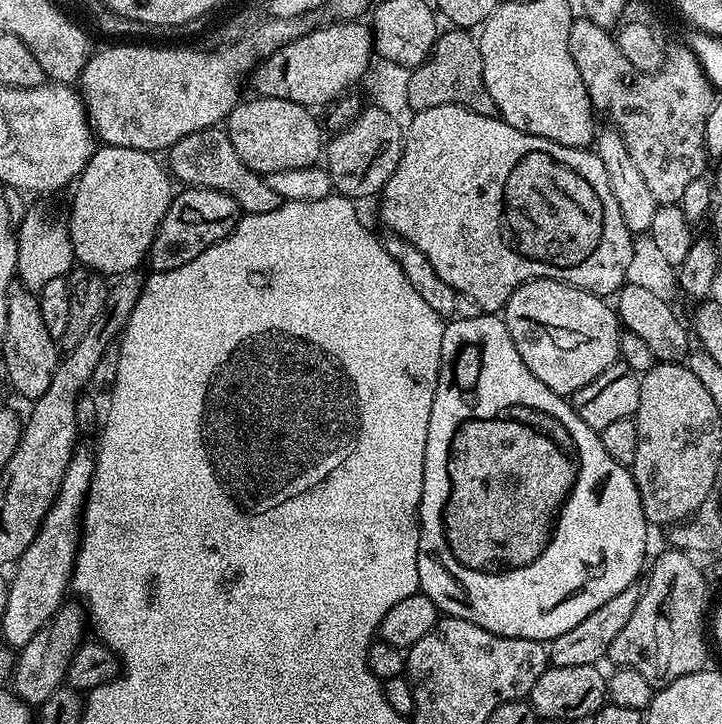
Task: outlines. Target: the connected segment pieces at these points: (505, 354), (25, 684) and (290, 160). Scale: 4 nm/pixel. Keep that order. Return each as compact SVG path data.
M475 315L468 316L465 320L449 319L442 334L442 362L438 374L438 390L434 394L434 406L430 410L430 426L426 434L426 462L420 503L420 591L435 602L443 615L466 618L466 622L474 622L482 626L482 630L490 630L499 636L550 642L558 638L558 634L566 634L566 630L578 626L578 622L582 622L586 614L594 614L594 610L598 610L598 606L605 602L610 602L614 594L622 594L622 590L641 579L650 525L644 517L642 502L631 471L614 462L610 454L606 454L606 446L602 446L599 431L586 426L586 422L578 418L565 397L559 396L554 390L550 390L550 386L534 378L526 362L522 362L522 354L518 354L518 346L514 346L514 338L510 338L510 330L499 315Z
M79 603L76 604L61 604L46 627L34 634L34 638L30 638L30 642L26 642L26 646L19 649L15 657L14 667L10 673L10 688L17 698L24 700L29 706L44 704L46 698L54 694L54 690L61 688L68 675L70 658L79 650L80 645L85 643L86 612Z
M256 96L247 100L241 99L230 110L226 121L226 131L234 150L238 150L238 158L250 166L250 170L267 174L274 170L298 170L319 161L322 156L322 140L320 144L320 124L315 120L313 109L304 108L298 102L286 102L282 98L266 98Z

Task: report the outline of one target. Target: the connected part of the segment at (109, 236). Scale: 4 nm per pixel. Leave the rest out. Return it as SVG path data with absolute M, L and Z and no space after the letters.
M109 144L97 147L92 157L86 162L86 166L80 171L78 179L75 181L72 192L72 209L68 212L68 224L66 223L66 231L68 233L68 239L73 246L73 254L75 259L79 261L85 268L92 268L96 272L99 272L101 276L105 278L119 278L124 275L125 272L137 271L145 263L148 251L152 249L152 243L154 242L154 234L158 230L158 226L162 222L162 218L166 214L166 210L172 205L172 197L174 195L173 177L170 175L167 167L163 163L160 164L155 155L151 152L143 152L142 150L134 150L133 148L127 148L126 146L110 146Z

